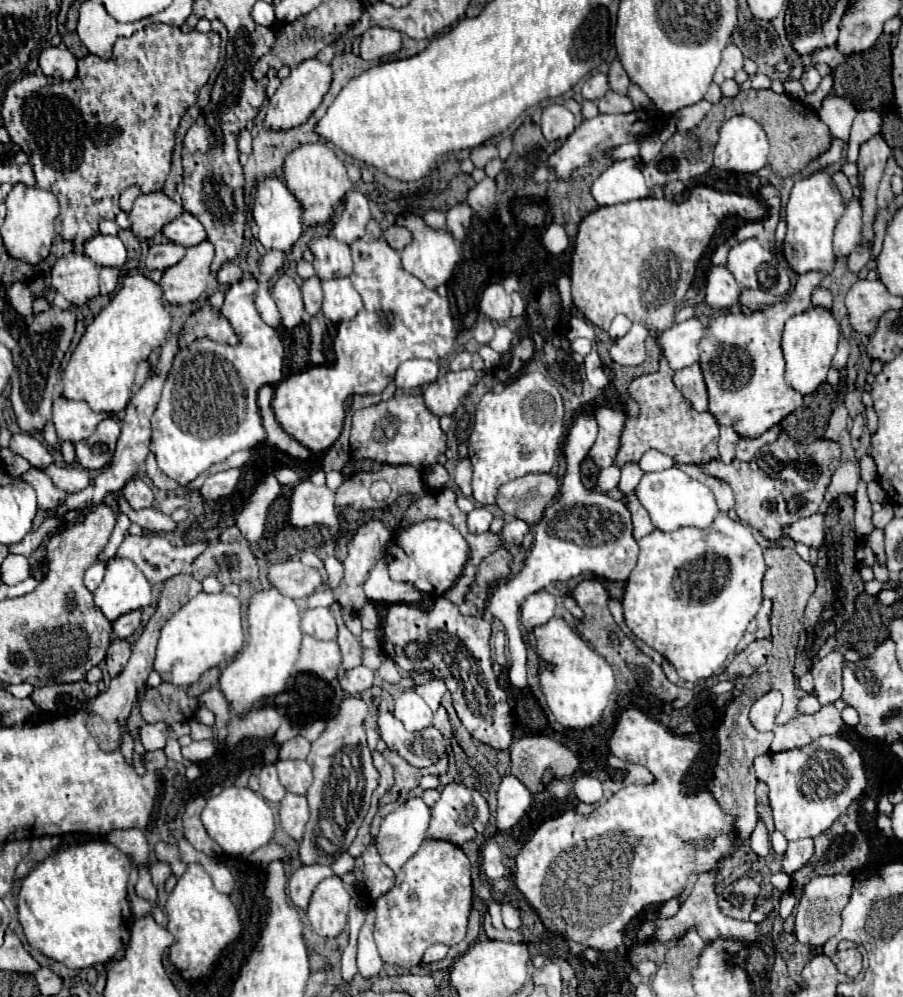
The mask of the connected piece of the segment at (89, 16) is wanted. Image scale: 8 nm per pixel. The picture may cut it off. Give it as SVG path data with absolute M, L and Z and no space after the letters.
M86 1L80 7L78 37L92 55L98 55L100 59L108 59L112 55L114 41L118 37L130 37L136 29L142 27L142 23L144 21L122 25L106 13L102 3Z

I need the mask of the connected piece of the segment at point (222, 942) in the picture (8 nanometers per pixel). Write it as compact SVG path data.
M190 863L186 873L178 879L174 891L166 901L168 929L176 935L176 945L170 949L170 961L176 969L180 969L186 981L196 981L204 977L214 963L216 955L238 937L240 919L238 911L232 905L228 895L222 895L214 889L210 875L200 863Z

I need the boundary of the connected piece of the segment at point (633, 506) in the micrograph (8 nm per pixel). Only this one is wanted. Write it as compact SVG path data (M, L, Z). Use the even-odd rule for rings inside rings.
M630 493L628 497L626 497L626 503L628 503L628 509L630 509L630 513L632 513L632 535L634 535L634 539L638 541L638 539L642 539L644 535L648 535L654 527L652 527L652 523L650 523L650 517L648 517L648 513L646 513L646 509L640 505L640 501L636 499L636 495L634 493Z

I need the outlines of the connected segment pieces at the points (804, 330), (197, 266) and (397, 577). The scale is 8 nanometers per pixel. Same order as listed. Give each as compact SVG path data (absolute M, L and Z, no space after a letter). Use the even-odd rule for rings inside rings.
M810 307L804 313L792 315L786 321L784 333L782 333L782 351L786 359L786 381L800 391L802 395L808 395L816 391L820 383L826 381L826 373L830 369L832 357L836 355L838 347L838 337L840 337L840 327L838 321L828 307Z
M210 241L188 247L184 259L164 271L158 283L162 289L162 299L168 305L184 305L200 299L208 289L212 259L214 247Z
M426 519L398 529L398 545L392 539L386 555L392 581L408 583L426 595L444 595L462 575L462 569L470 555L470 547L454 525L446 521Z

